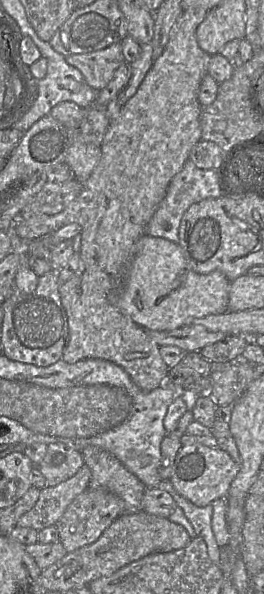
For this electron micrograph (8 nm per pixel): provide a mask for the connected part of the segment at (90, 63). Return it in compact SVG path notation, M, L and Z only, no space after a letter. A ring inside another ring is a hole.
M120 43L100 51L65 58L69 65L81 72L86 83L97 91L104 89L115 71L125 63Z

